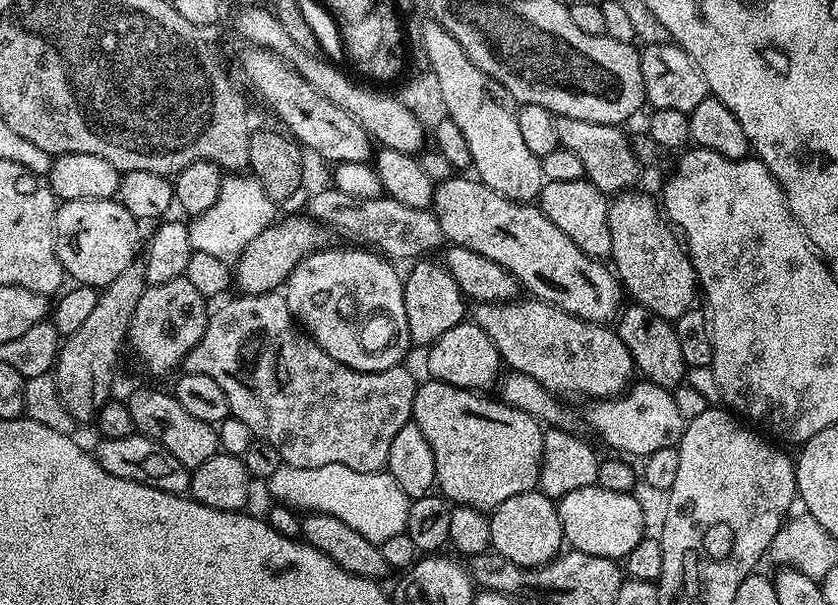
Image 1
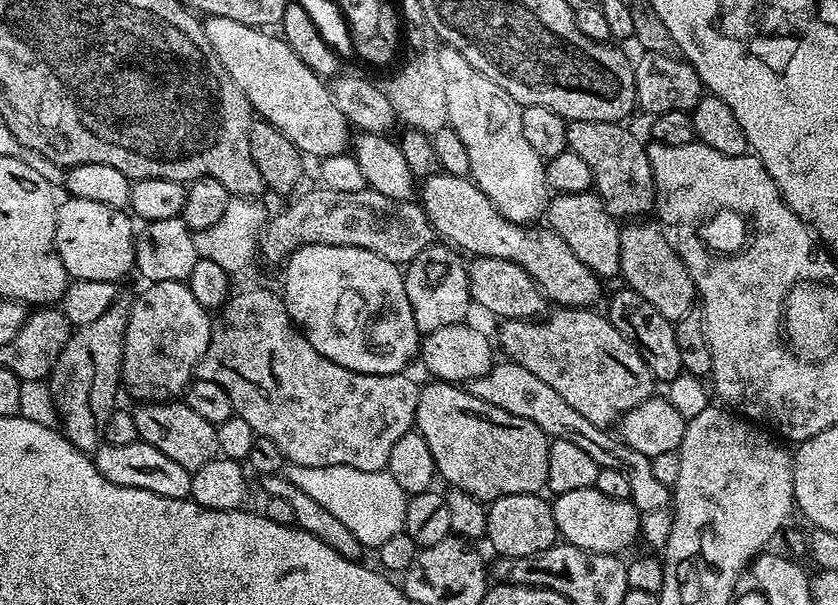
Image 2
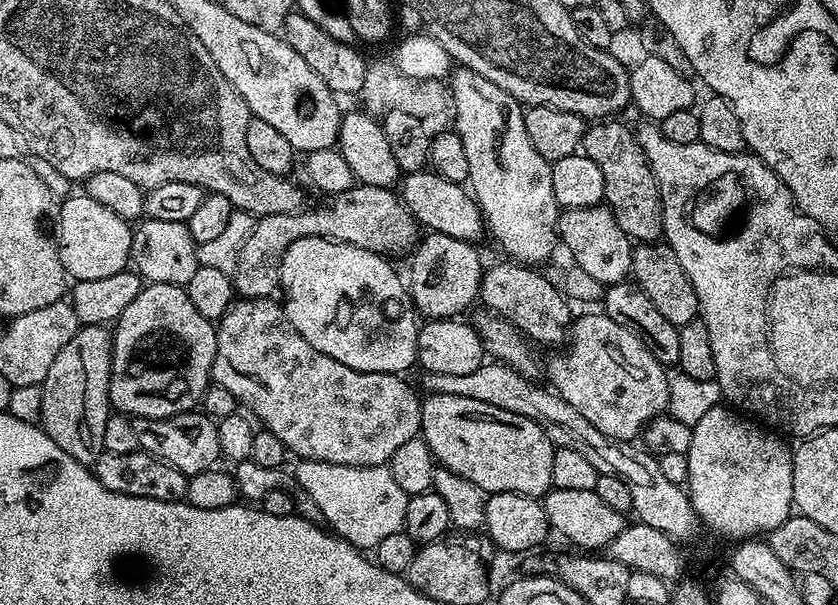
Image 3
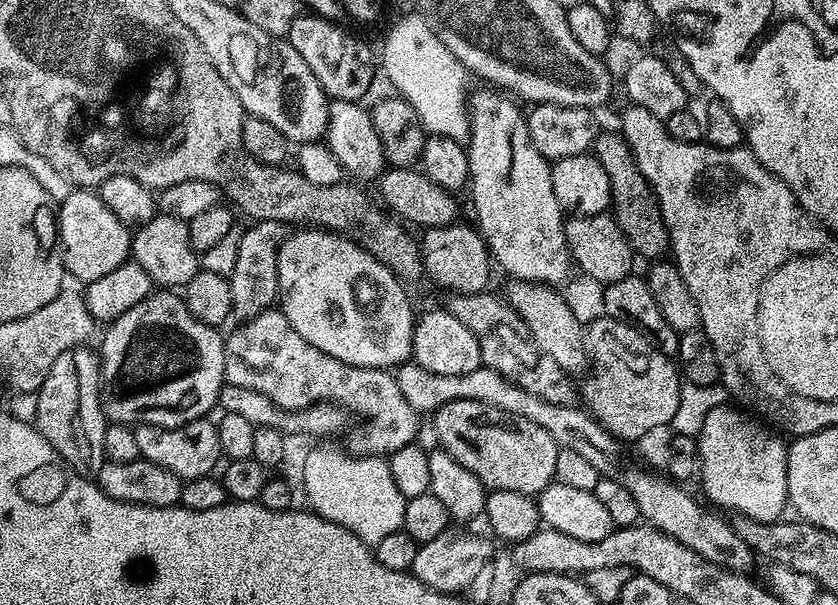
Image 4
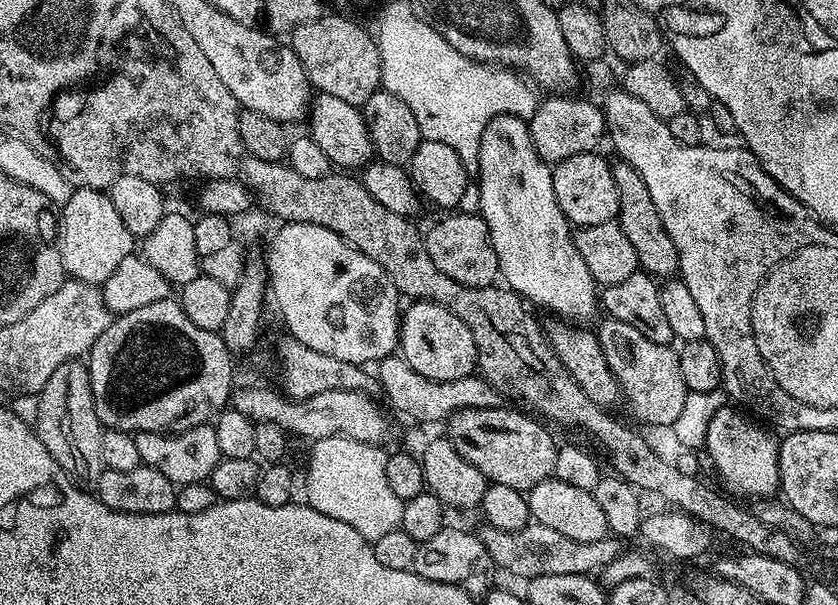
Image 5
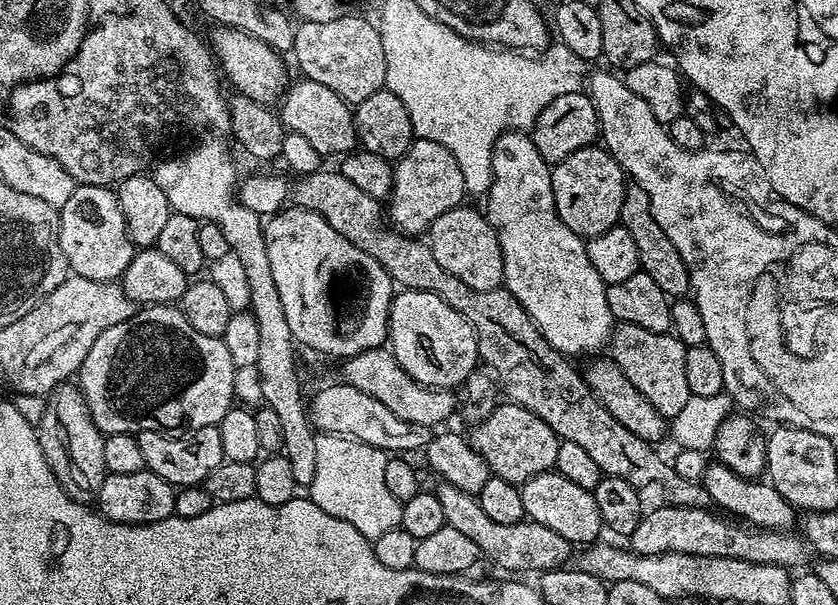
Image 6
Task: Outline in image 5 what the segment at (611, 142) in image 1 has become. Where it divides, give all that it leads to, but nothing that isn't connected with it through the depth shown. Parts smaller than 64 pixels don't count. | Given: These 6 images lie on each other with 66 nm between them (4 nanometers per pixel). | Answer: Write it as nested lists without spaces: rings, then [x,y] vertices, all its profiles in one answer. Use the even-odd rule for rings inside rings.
[[[621,159],[612,164],[612,173],[614,186],[618,186],[616,220],[622,234],[626,234],[630,246],[634,246],[634,254],[638,254],[640,268],[653,278],[675,277],[680,271],[678,250],[674,250],[674,242],[670,242],[670,234],[666,234],[662,218],[658,218],[658,210],[654,210],[654,201],[650,199],[650,190],[646,190],[646,182],[642,182],[642,174],[638,174],[634,166]]]

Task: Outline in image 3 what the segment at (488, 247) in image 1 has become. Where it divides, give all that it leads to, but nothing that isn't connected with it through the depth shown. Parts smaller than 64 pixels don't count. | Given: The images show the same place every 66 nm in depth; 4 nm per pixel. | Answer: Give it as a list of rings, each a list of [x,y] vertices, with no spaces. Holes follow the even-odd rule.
[[[435,170],[407,173],[399,181],[398,195],[404,205],[414,214],[421,229],[429,233],[446,234],[450,238],[459,240],[479,241],[480,235],[485,235],[486,225],[480,207],[476,205],[476,198],[463,184],[455,184],[442,178]]]

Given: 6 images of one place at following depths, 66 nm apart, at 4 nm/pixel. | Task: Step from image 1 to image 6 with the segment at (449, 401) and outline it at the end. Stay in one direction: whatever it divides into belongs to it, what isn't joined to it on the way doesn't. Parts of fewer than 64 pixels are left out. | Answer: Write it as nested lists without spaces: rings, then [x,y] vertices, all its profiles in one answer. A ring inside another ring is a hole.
[[[497,403],[489,416],[473,423],[470,430],[472,449],[482,454],[491,475],[506,482],[523,486],[527,480],[535,480],[538,474],[555,469],[560,437],[538,418],[538,414],[530,414],[530,410],[520,405]]]

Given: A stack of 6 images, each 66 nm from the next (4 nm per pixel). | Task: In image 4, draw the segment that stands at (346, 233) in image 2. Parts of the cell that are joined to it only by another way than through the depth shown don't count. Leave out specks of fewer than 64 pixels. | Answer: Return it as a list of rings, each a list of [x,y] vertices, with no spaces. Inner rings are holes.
[[[257,220],[247,225],[248,229],[240,232],[238,242],[238,259],[234,270],[228,277],[230,282],[231,319],[236,322],[253,320],[258,314],[269,311],[277,303],[280,295],[278,286],[278,250],[286,239],[286,225],[282,222]]]

